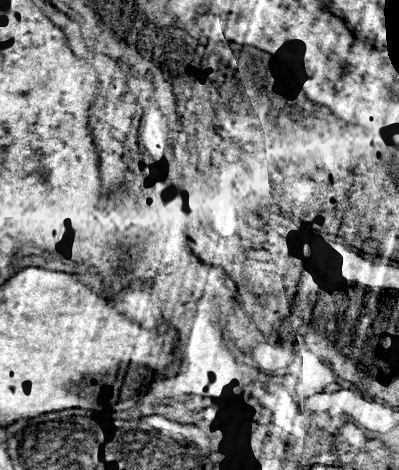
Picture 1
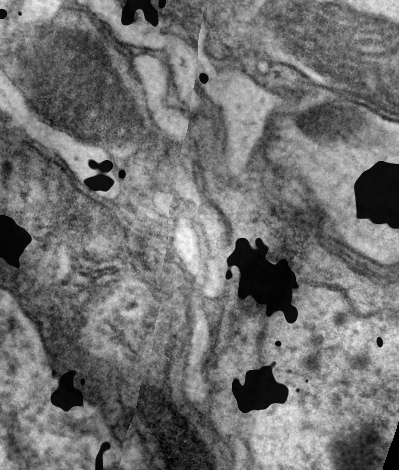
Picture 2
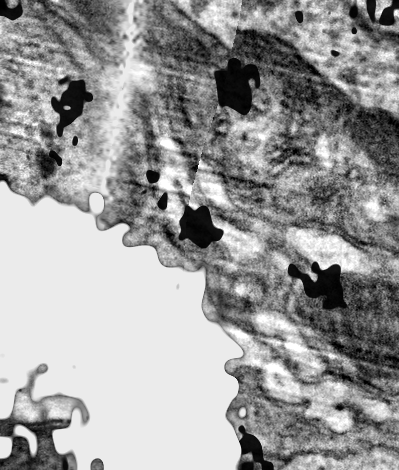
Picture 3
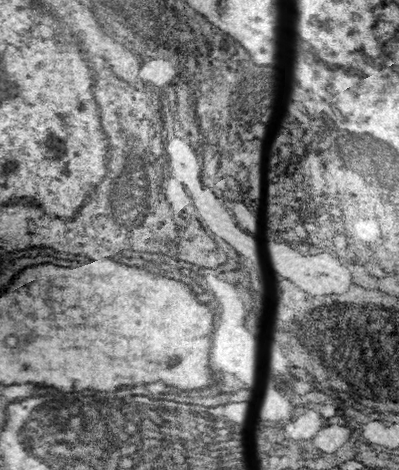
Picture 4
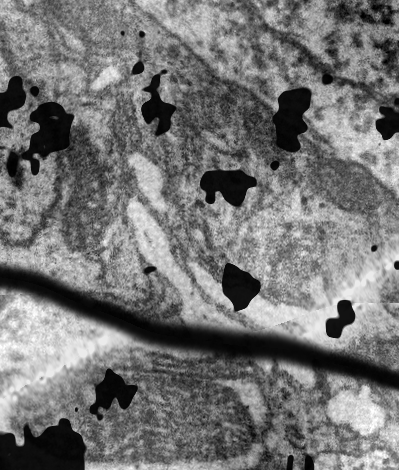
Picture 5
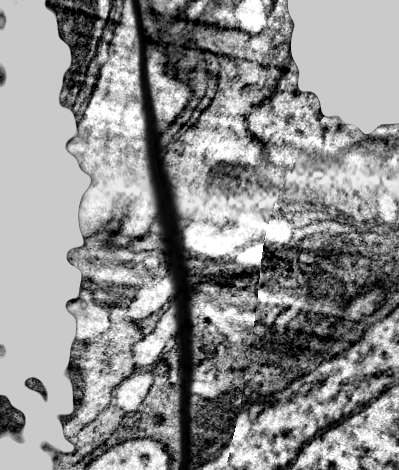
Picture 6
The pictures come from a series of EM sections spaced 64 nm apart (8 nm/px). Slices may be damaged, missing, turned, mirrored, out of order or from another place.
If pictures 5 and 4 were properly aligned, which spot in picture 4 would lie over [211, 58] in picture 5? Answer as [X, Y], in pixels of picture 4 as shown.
[262, 46]

